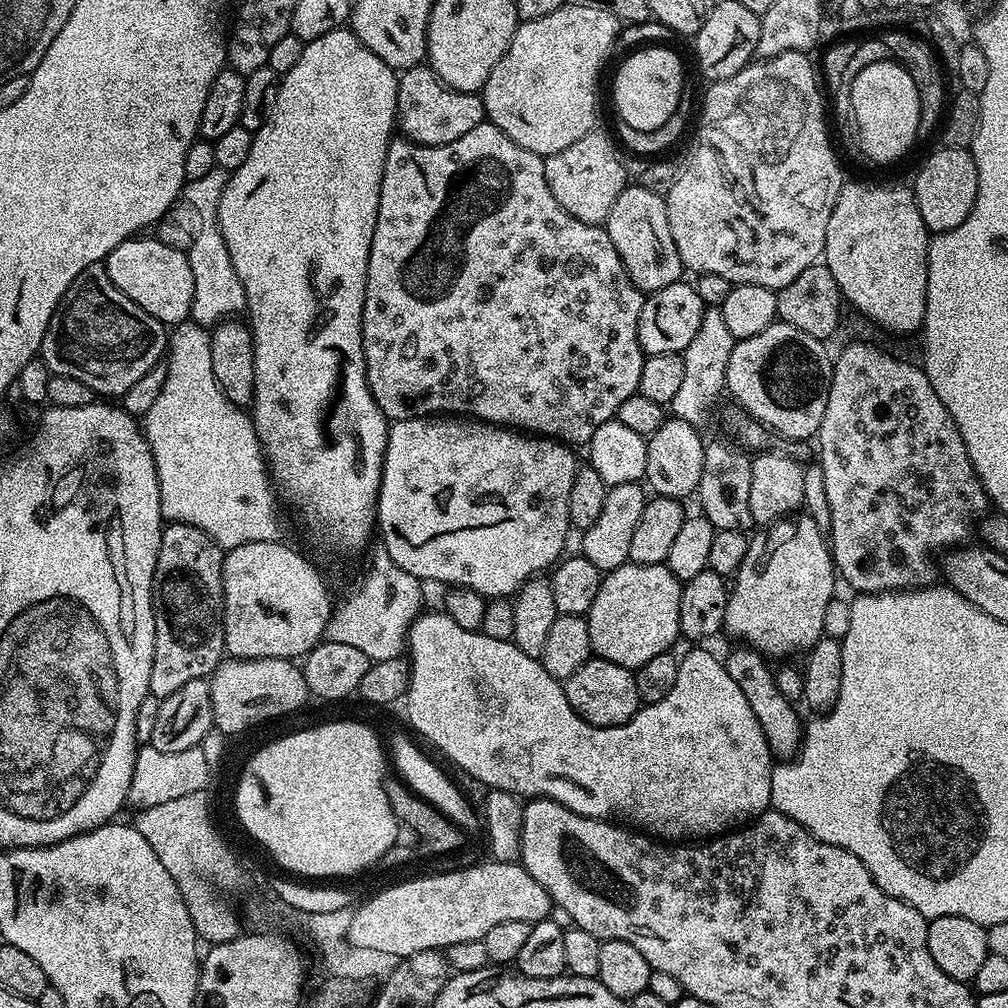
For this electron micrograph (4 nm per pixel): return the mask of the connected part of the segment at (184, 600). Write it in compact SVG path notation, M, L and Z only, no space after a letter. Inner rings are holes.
M169 523L162 534L162 542L158 550L158 562L154 570L152 579L152 609L154 610L154 662L150 666L150 686L149 693L157 696L160 701L166 699L174 690L182 690L186 682L203 680L211 677L212 673L225 659L226 649L224 647L224 583L222 582L222 570L224 569L225 549L216 545L216 539L210 534L206 534L201 528L196 528L192 524Z

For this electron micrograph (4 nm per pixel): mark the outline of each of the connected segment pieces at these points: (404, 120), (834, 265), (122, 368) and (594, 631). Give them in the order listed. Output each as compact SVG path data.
M427 63L403 69L399 73L396 85L398 86L396 99L398 128L415 144L423 144L425 148L442 146L446 142L454 142L462 138L462 134L474 130L474 126L485 123L483 99L477 93L456 92L443 84Z
M845 183L838 194L838 202L834 202L834 210L830 214L830 222L826 222L826 242L822 262L834 274L834 282L838 282L840 295L845 301L848 300L868 320L873 320L880 328L888 332L916 332L921 331L926 314L926 278L928 277L928 241L930 233L922 222L922 214L918 210L916 193L911 187L887 188L884 184L852 184Z
M103 263L91 264L78 274L78 278L74 278L70 290L66 290L60 299L60 307L52 315L39 355L51 375L78 378L78 382L91 388L93 393L100 395L101 392L104 395L101 397L120 398L126 390L130 390L130 386L134 386L134 382L138 382L138 378L142 378L142 374L146 374L146 370L161 363L169 335L169 329L158 322L158 318L146 314L142 306L130 302L130 298L126 298L126 294L110 282L110 274Z
M629 562L607 573L586 613L593 653L601 660L635 670L650 662L650 658L669 651L671 644L681 639L678 622L681 587L682 581L669 570L667 563Z

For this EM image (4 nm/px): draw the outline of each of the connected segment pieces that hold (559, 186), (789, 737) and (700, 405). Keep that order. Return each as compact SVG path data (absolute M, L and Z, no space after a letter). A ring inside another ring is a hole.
M593 130L578 138L566 150L558 150L558 154L544 157L546 182L550 186L550 194L558 198L558 206L566 210L574 218L587 224L603 225L607 221L614 202L618 202L618 194L629 183L624 173L624 164L616 153L618 144L601 130Z
M736 647L740 648L723 657L724 669L730 674L730 678L734 678L734 682L738 682L738 686L742 686L742 694L746 694L746 702L750 702L754 718L758 718L758 726L762 726L762 734L766 734L766 742L773 757L791 757L802 739L802 719L800 720L799 714L792 709L791 702L780 693L780 688L768 669L769 661L755 648Z
M714 306L705 309L702 326L699 327L693 341L690 342L684 353L681 353L685 377L682 378L681 389L674 394L674 398L668 405L669 411L675 419L688 422L697 430L703 429L716 396L720 392L722 394L727 387L726 367L734 344L735 340L730 334L730 330L727 329L720 310Z

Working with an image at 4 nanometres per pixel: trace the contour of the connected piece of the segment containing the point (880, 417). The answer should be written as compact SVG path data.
M848 344L840 353L835 353L834 363L832 366L832 381L830 382L830 394L826 398L826 414L822 414L822 426L818 433L818 441L820 440L820 457L818 457L818 463L822 468L822 474L825 475L826 484L826 497L830 506L830 522L828 528L830 529L830 551L832 554L832 562L836 565L836 571L839 579L844 580L853 588L853 593L867 594L869 592L902 592L909 588L922 588L933 583L932 580L935 576L938 576L938 564L932 561L932 552L939 553L941 550L951 550L957 546L963 545L964 540L971 532L974 532L974 526L972 530L972 523L977 523L978 518L983 517L988 511L988 496L986 493L986 485L978 478L976 471L972 469L972 463L970 458L966 454L966 446L962 442L962 434L958 430L958 426L954 422L954 418L950 414L950 410L946 410L946 406L942 406L942 398L938 398L938 394L934 394L934 386L930 386L930 382L926 378L923 367L917 366L916 368L912 364L906 364L902 360L895 360L892 356L887 356L884 352L879 352L876 348L871 348L868 344Z

